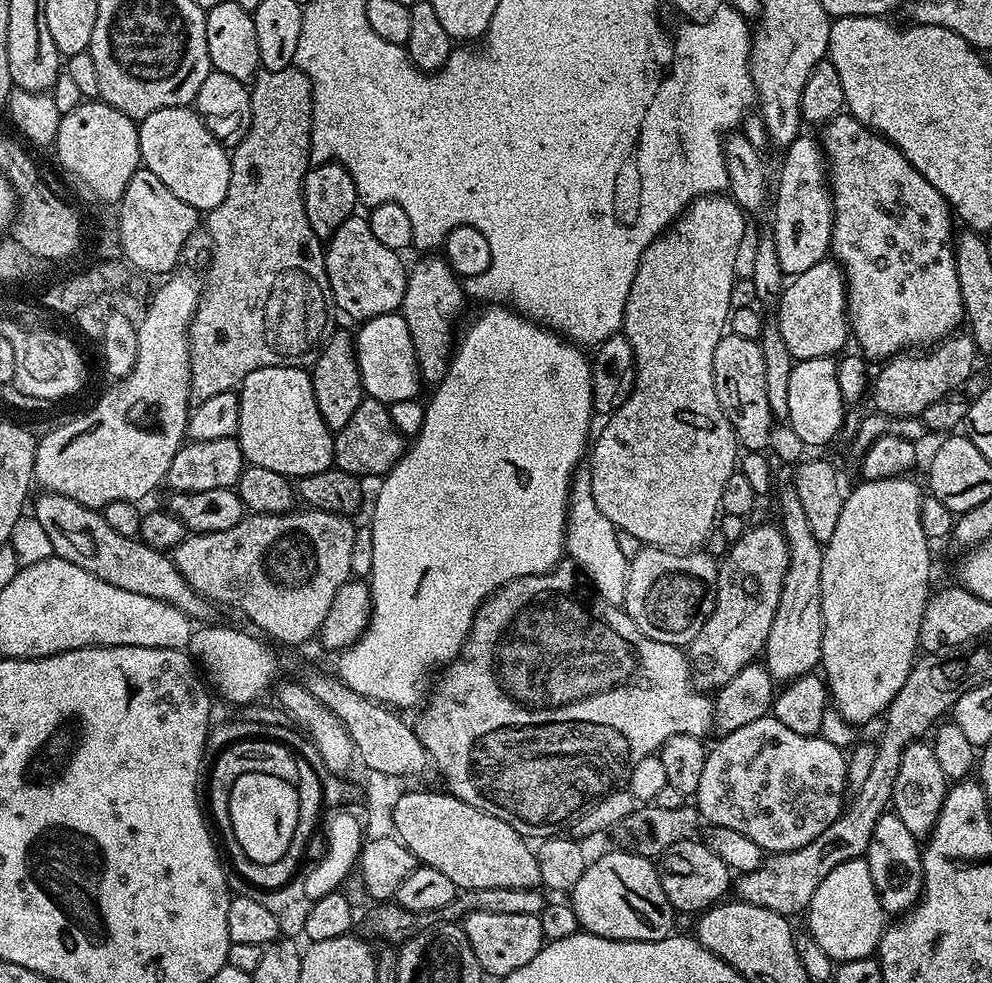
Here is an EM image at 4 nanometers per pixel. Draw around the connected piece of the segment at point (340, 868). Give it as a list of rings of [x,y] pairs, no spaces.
[[[332,818],[326,826],[326,854],[320,859],[316,866],[305,868],[293,875],[287,883],[281,888],[267,889],[261,892],[261,889],[248,883],[243,875],[235,872],[233,869],[227,869],[225,876],[227,878],[227,888],[231,895],[240,897],[252,897],[262,902],[266,910],[274,915],[278,921],[280,933],[286,938],[296,938],[303,935],[306,924],[306,917],[310,914],[310,909],[318,898],[335,891],[340,882],[349,874],[351,868],[357,865],[360,851],[363,848],[364,828],[354,818]]]

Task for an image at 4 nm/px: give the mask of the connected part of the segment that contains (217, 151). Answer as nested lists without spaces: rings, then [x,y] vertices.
[[[195,107],[154,110],[154,114],[139,121],[138,127],[140,163],[170,190],[170,194],[182,198],[186,206],[194,206],[201,214],[222,206],[222,198],[226,198],[226,190],[230,190],[232,157],[229,149],[210,134]]]

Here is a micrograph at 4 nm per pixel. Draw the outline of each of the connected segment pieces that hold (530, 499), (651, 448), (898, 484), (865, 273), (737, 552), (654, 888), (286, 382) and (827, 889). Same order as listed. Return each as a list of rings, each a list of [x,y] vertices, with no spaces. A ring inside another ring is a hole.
[[[496,307],[500,308],[488,308],[481,316],[474,317],[472,325],[465,330],[464,337],[462,332],[455,345],[452,359],[448,362],[448,369],[444,371],[444,377],[435,385],[433,392],[436,393],[423,405],[424,421],[421,431],[411,441],[412,448],[410,444],[404,455],[379,481],[380,489],[376,492],[376,505],[372,508],[372,614],[368,617],[364,633],[347,648],[339,649],[337,656],[340,657],[336,660],[334,672],[350,690],[393,710],[412,707],[415,709],[425,703],[434,680],[432,671],[436,667],[439,669],[441,666],[447,666],[456,659],[456,655],[468,641],[476,612],[484,600],[512,580],[552,571],[566,556],[568,497],[572,494],[572,478],[576,475],[578,465],[583,461],[580,459],[583,456],[585,459],[589,451],[590,437],[594,432],[592,362],[587,355],[584,357],[583,347],[573,344],[560,333],[529,320],[527,316],[521,316],[511,307]]]
[[[713,194],[693,200],[687,211],[680,216],[671,228],[658,237],[642,254],[638,262],[638,270],[634,274],[634,286],[630,286],[630,298],[626,302],[624,311],[624,337],[630,342],[636,359],[636,385],[626,398],[626,402],[611,417],[603,421],[604,429],[597,431],[594,436],[594,443],[590,448],[590,471],[592,474],[592,493],[594,502],[606,518],[622,531],[634,534],[634,537],[641,540],[644,546],[653,548],[666,548],[669,550],[696,550],[708,535],[713,535],[718,524],[718,517],[721,515],[720,499],[722,489],[730,474],[738,468],[738,441],[722,406],[718,402],[718,394],[714,390],[714,350],[718,346],[721,336],[725,335],[726,325],[732,311],[730,304],[730,290],[732,284],[738,277],[736,271],[736,255],[740,252],[740,243],[744,240],[744,219],[746,213],[743,208],[737,206],[736,201],[728,194]]]
[[[907,475],[886,478],[885,480],[864,480],[851,493],[845,495],[844,505],[838,514],[838,523],[834,534],[823,545],[824,557],[822,558],[821,570],[821,610],[822,622],[822,646],[820,664],[823,675],[826,677],[830,704],[837,714],[844,720],[848,720],[853,726],[860,726],[867,720],[883,717],[887,712],[890,702],[894,702],[894,694],[902,690],[902,685],[910,674],[912,665],[918,659],[918,649],[920,648],[920,627],[922,626],[922,614],[924,607],[928,605],[930,587],[928,583],[932,580],[932,552],[928,536],[922,530],[922,518],[920,517],[920,501],[922,499],[922,488],[914,481],[908,480]]]
[[[850,114],[835,116],[833,120],[823,125],[824,144],[822,140],[822,156],[826,161],[826,183],[832,189],[832,247],[831,255],[835,257],[841,268],[844,269],[846,281],[846,295],[848,297],[848,327],[851,339],[856,340],[856,344],[861,353],[869,361],[883,362],[891,357],[900,355],[905,349],[912,350],[917,346],[931,346],[945,336],[953,335],[957,331],[959,324],[965,323],[964,299],[962,290],[958,286],[958,270],[956,269],[956,253],[954,251],[954,231],[952,232],[952,220],[954,224],[954,213],[948,207],[946,198],[910,166],[910,162],[896,147],[879,136],[872,129],[862,122],[855,120]]]
[[[774,523],[749,527],[719,561],[716,605],[702,630],[687,645],[692,681],[701,690],[718,690],[763,653],[782,595],[788,566],[787,538]]]
[[[623,851],[608,852],[597,860],[593,859],[582,878],[578,878],[578,882],[573,886],[570,903],[574,914],[578,914],[581,929],[611,940],[661,940],[673,935],[674,909],[670,898],[666,898],[666,890],[662,890],[657,865],[649,857],[640,856],[636,851]]]
[[[263,368],[254,370],[238,389],[240,413],[236,436],[245,461],[251,466],[262,466],[289,478],[318,474],[334,464],[334,432],[326,426],[314,398],[312,377],[303,368]]]
[[[857,858],[842,862],[842,866],[834,866],[834,870],[830,870],[826,878],[822,878],[818,890],[814,890],[814,898],[810,898],[806,909],[807,916],[808,932],[812,935],[813,942],[832,959],[832,962],[845,964],[851,960],[872,956],[880,947],[880,939],[886,927],[886,913],[875,892],[870,866],[866,860]]]

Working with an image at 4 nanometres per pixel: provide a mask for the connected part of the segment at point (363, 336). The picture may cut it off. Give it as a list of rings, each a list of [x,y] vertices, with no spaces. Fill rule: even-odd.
[[[399,312],[382,314],[363,321],[357,328],[360,329],[354,332],[354,347],[365,397],[385,406],[417,399],[422,389],[420,367],[404,317]]]

